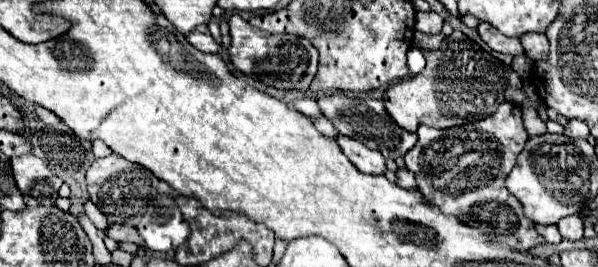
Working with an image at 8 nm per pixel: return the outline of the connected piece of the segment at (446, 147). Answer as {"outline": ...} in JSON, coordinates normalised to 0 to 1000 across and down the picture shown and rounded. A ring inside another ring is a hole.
{"outline":[[[841,386],[824,431],[804,453],[754,483],[701,468],[697,513],[701,528],[677,581],[677,610],[681,633],[694,648],[701,715],[721,768],[731,768],[744,805],[768,813],[778,843],[814,835],[814,850],[801,858],[828,910],[841,910],[861,940],[885,940],[908,910],[908,888],[895,865],[895,835],[878,813],[875,775],[844,700],[844,670],[858,633],[865,581],[885,521],[871,401]]]}

